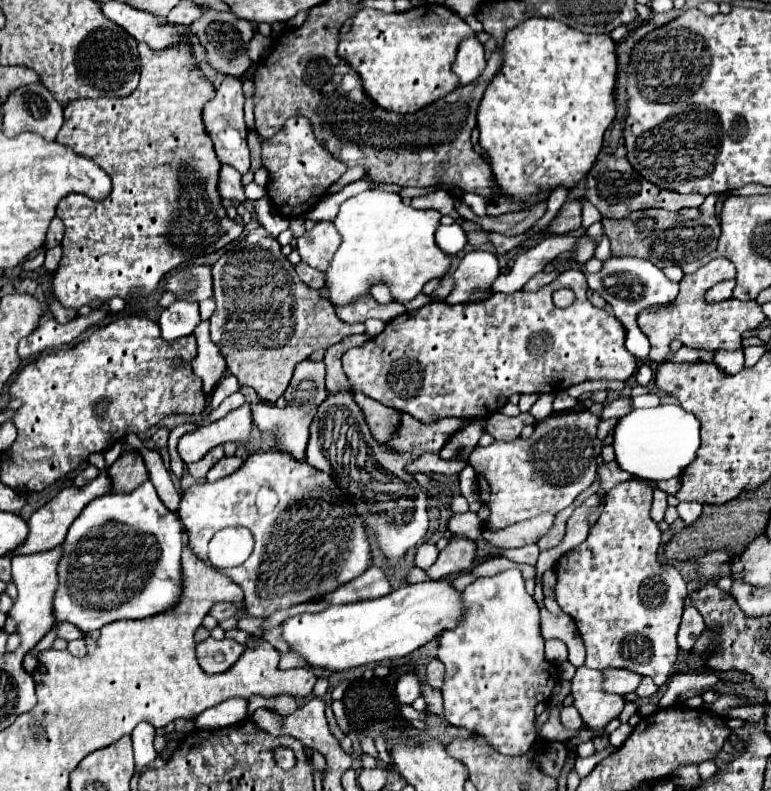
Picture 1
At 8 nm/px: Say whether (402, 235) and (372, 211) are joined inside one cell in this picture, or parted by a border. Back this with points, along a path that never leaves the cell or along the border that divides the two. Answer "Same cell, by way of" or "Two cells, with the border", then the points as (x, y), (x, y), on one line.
Same cell, by way of (384, 228)

